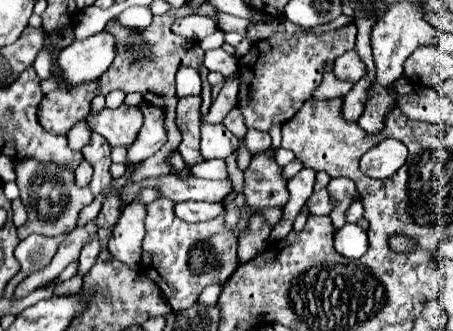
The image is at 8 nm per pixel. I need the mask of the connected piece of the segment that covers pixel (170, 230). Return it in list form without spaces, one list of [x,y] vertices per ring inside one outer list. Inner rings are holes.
[[[158,198],[152,204],[148,204],[146,214],[146,236],[142,244],[142,260],[140,266],[144,268],[146,276],[158,284],[158,288],[164,292],[168,304],[172,310],[180,312],[184,308],[190,308],[200,292],[210,284],[222,284],[226,282],[232,272],[238,268],[238,236],[248,228],[248,220],[252,214],[260,214],[266,224],[276,226],[282,218],[282,208],[250,208],[248,204],[242,208],[242,218],[234,228],[226,228],[224,216],[218,216],[214,220],[188,224],[184,220],[178,220],[172,212],[172,200]]]

